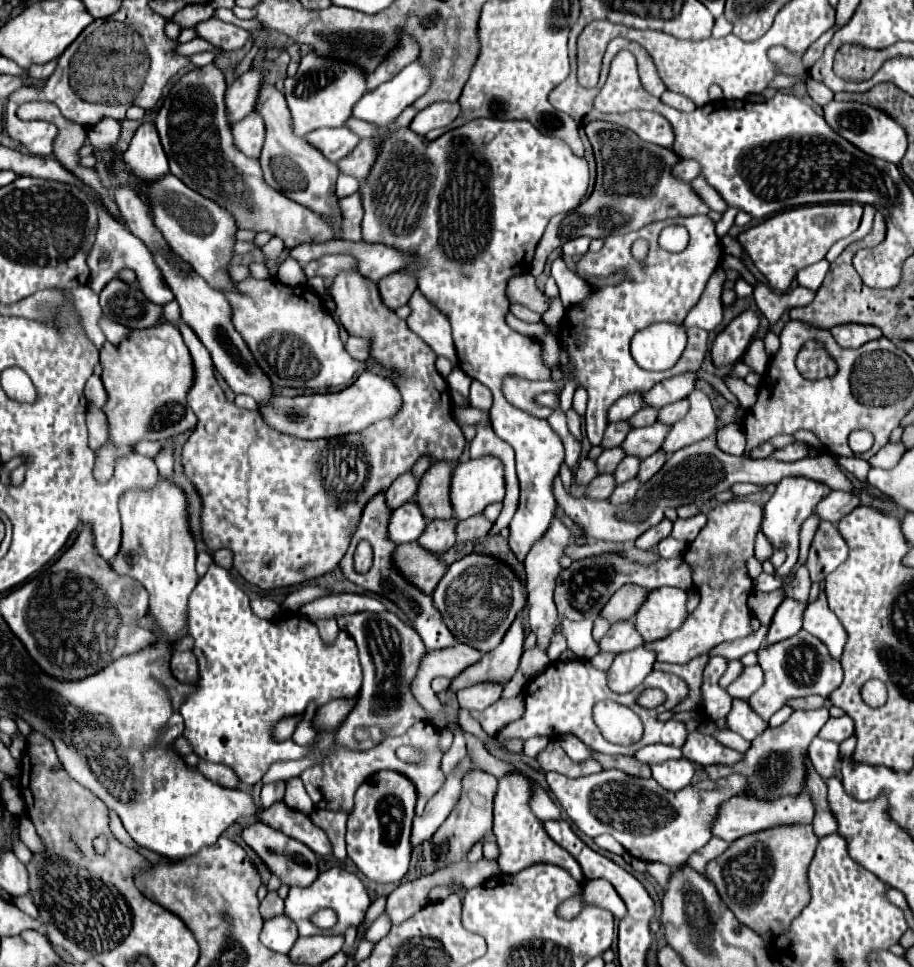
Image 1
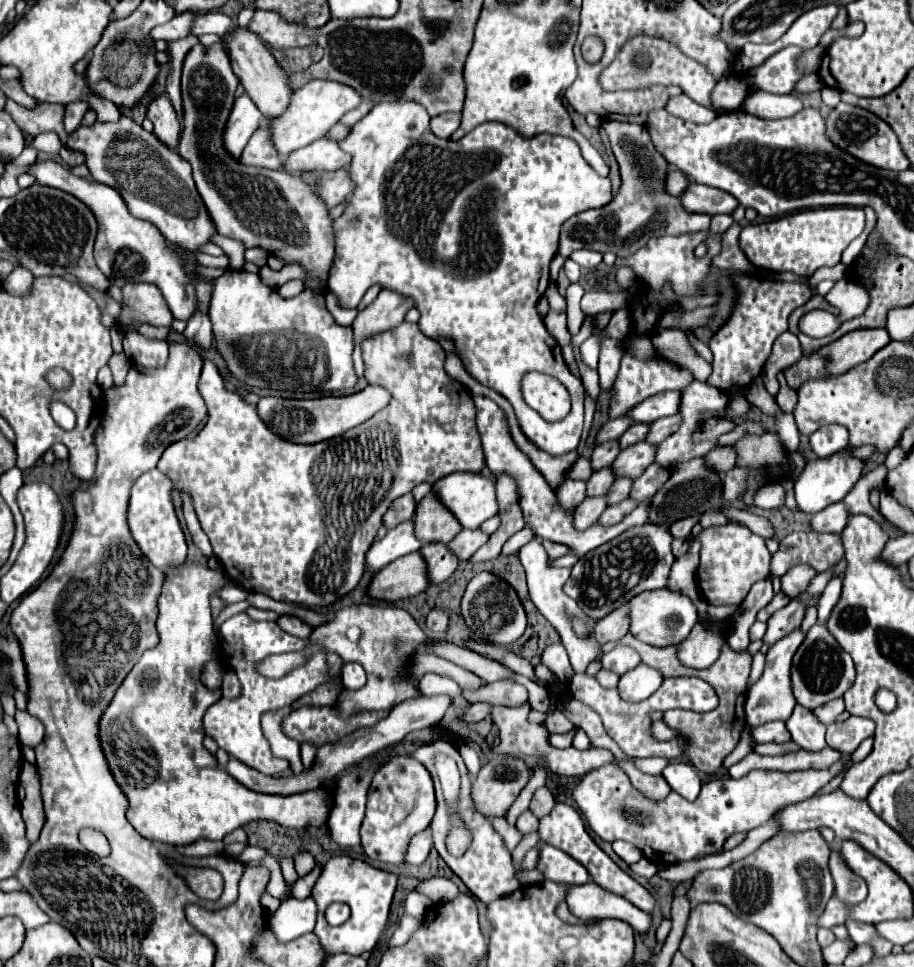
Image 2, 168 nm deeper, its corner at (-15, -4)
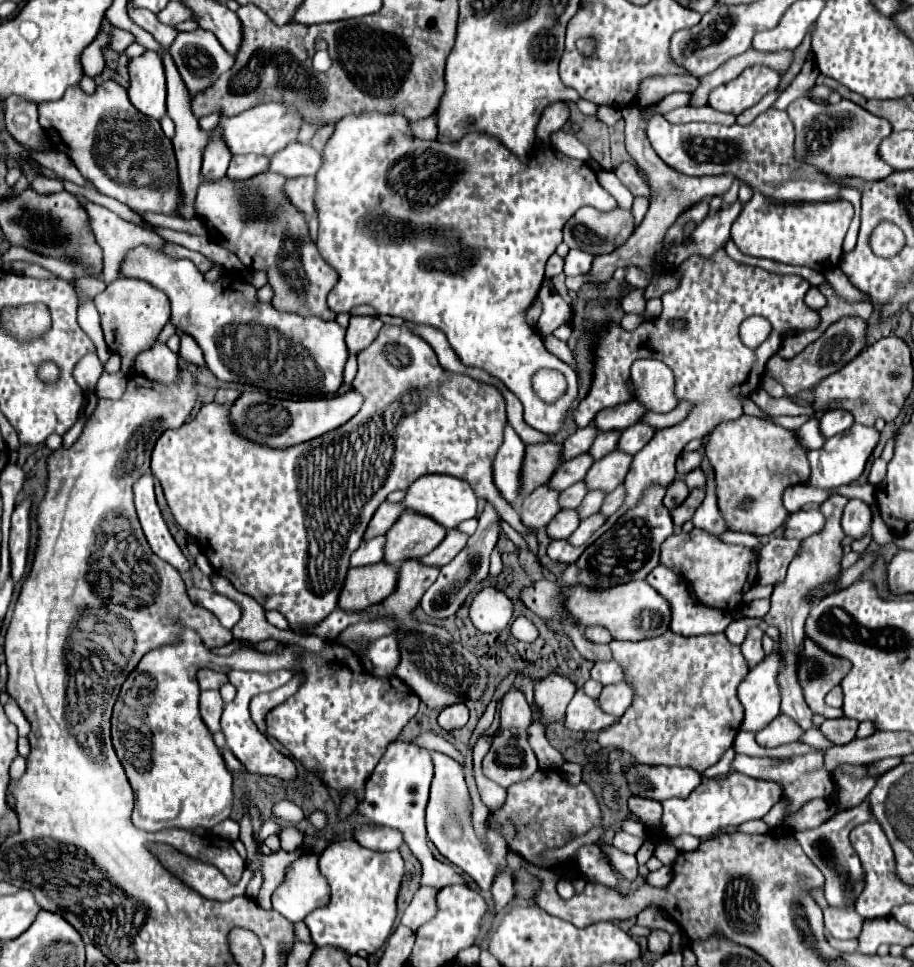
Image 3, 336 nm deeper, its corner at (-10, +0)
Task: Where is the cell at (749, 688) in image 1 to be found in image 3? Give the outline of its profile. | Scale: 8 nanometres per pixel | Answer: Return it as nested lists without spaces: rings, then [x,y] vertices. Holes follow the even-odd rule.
[[[753,628],[753,630],[749,630],[745,642],[741,644],[741,652],[743,652],[749,668],[757,666],[763,660],[763,656],[765,656],[765,652],[761,648],[761,638],[763,638],[763,630],[761,628]]]

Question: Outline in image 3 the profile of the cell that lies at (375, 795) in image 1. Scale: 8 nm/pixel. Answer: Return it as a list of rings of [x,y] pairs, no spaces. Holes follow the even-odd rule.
[[[391,742],[387,746],[387,752],[375,766],[373,774],[369,776],[365,784],[365,796],[355,812],[375,826],[397,828],[403,834],[415,858],[421,862],[421,886],[431,886],[441,890],[449,884],[461,884],[463,878],[449,864],[435,860],[427,846],[425,806],[429,800],[431,778],[433,778],[433,762],[429,750],[419,748],[411,742]]]

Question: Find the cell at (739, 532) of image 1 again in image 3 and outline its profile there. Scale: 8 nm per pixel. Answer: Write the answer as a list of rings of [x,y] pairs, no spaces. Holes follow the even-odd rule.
[[[693,528],[689,534],[679,532],[669,536],[661,546],[661,564],[679,572],[691,584],[701,604],[723,610],[739,608],[743,592],[757,582],[757,550],[739,544],[725,544],[719,536],[701,528]]]

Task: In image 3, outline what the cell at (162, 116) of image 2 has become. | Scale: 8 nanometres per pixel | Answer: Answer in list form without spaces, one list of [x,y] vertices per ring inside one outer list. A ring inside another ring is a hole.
[[[145,52],[133,58],[129,64],[129,100],[145,116],[161,120],[167,114],[165,108],[165,72],[157,52]]]

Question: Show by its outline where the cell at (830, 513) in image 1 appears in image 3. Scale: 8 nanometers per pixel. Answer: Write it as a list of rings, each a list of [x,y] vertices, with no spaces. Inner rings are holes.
[[[819,508],[817,510],[799,510],[789,516],[787,526],[785,526],[785,538],[805,540],[805,538],[821,532],[825,522],[827,520]]]

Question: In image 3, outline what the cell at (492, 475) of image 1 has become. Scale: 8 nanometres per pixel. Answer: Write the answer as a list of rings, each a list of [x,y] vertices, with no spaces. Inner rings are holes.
[[[429,474],[429,476],[421,476],[419,480],[415,480],[409,490],[405,500],[401,502],[407,510],[415,510],[419,514],[427,514],[433,520],[437,520],[439,524],[443,524],[447,530],[457,528],[463,520],[475,518],[477,516],[477,496],[473,492],[473,488],[455,476],[447,476],[447,474]]]

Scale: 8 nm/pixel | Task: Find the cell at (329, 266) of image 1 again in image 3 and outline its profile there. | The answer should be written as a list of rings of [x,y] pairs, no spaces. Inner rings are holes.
[[[379,110],[373,112],[365,112],[365,114],[353,114],[353,116],[345,116],[343,120],[337,122],[333,136],[329,138],[329,142],[323,148],[323,166],[317,172],[317,182],[319,182],[319,198],[317,198],[317,216],[319,216],[319,252],[321,256],[337,270],[339,274],[339,282],[335,284],[335,288],[329,292],[327,304],[333,312],[349,312],[353,306],[357,304],[369,304],[375,308],[375,312],[379,316],[401,316],[407,322],[413,324],[423,324],[423,326],[433,326],[437,330],[441,330],[451,348],[455,350],[455,354],[459,356],[459,360],[465,366],[473,366],[473,368],[481,368],[485,372],[489,372],[491,376],[499,378],[523,404],[523,416],[525,422],[545,434],[557,434],[563,424],[565,424],[565,414],[567,410],[573,406],[575,398],[577,398],[577,374],[571,366],[567,366],[565,362],[561,362],[555,354],[551,354],[545,344],[543,344],[543,336],[537,332],[537,328],[533,328],[527,322],[527,310],[533,304],[543,276],[545,276],[545,262],[547,258],[555,252],[555,248],[561,244],[561,230],[563,224],[583,206],[593,206],[597,210],[613,210],[617,206],[615,198],[601,188],[601,184],[597,182],[597,174],[589,164],[583,164],[581,160],[569,158],[565,154],[561,154],[559,150],[551,148],[551,146],[537,146],[537,152],[531,152],[531,156],[527,158],[527,162],[519,160],[517,154],[513,154],[503,142],[499,142],[497,138],[483,134],[483,132],[471,132],[467,136],[461,138],[461,142],[439,142],[439,140],[419,140],[413,136],[411,128],[409,128],[409,120],[403,114],[383,114]],[[541,368],[555,368],[559,372],[565,374],[567,378],[567,394],[555,402],[555,404],[545,404],[539,402],[539,398],[535,398],[533,390],[531,390],[531,374],[535,370]]]

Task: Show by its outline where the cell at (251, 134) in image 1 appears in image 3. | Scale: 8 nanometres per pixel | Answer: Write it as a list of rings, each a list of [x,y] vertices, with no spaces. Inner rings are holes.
[[[237,154],[237,156],[233,156],[233,160],[229,164],[227,176],[229,178],[243,180],[243,178],[251,178],[255,174],[267,172],[267,170],[269,170],[269,158],[267,156],[259,156],[259,154]]]

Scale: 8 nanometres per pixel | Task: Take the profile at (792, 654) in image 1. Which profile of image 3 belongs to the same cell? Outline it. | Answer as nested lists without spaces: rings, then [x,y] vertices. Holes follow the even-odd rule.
[[[805,636],[803,650],[797,660],[797,680],[803,688],[803,696],[813,714],[821,714],[825,718],[841,718],[843,710],[827,708],[825,696],[829,692],[829,680],[843,680],[851,670],[851,662],[835,656],[831,652],[823,652],[823,648]]]

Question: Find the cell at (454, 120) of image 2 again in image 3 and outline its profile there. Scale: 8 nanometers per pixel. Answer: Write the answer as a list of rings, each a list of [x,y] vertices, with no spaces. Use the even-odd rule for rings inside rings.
[[[431,116],[431,118],[423,118],[423,120],[417,120],[417,122],[411,122],[411,130],[417,138],[423,138],[423,140],[435,140],[437,138],[437,118]]]

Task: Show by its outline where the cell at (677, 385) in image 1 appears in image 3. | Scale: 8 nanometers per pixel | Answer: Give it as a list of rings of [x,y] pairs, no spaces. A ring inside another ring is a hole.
[[[637,400],[623,402],[613,408],[605,408],[595,416],[595,426],[599,430],[625,430],[633,424],[637,424],[649,410]]]

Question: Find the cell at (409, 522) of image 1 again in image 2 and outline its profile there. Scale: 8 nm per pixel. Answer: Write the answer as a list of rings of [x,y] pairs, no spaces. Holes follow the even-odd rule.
[[[402,522],[400,526],[396,526],[394,530],[388,530],[388,534],[380,540],[376,540],[368,554],[366,554],[366,564],[364,568],[368,572],[378,572],[384,566],[388,566],[390,562],[394,562],[396,558],[402,558],[410,552],[420,550],[422,542],[416,540],[414,536],[414,524],[410,522]]]

